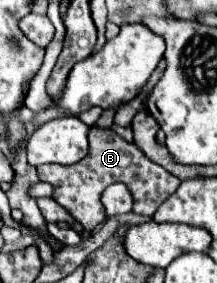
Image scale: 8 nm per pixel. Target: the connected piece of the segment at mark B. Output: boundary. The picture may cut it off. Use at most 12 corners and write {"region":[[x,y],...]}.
{"region":[[91,128],[73,166],[41,182],[85,230],[103,222],[101,192],[123,182],[133,212],[153,216],[181,184],[113,130]]}

